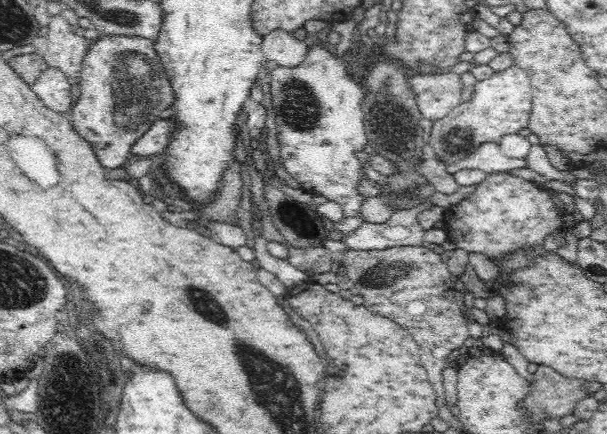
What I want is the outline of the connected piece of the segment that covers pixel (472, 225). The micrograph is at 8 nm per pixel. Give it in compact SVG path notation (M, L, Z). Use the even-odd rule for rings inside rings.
M490 172L486 180L474 185L474 194L458 202L452 209L448 209L443 229L454 246L466 252L486 254L493 262L498 262L516 251L540 247L548 234L560 232L563 227L562 217L564 212L554 200L554 194L543 190L542 186L506 172Z

